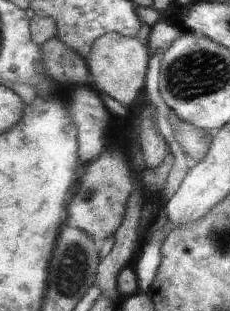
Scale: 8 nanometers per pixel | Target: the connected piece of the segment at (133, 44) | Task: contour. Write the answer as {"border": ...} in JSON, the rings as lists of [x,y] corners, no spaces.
{"border":[[[107,33],[93,43],[91,52],[84,59],[92,76],[92,87],[121,102],[123,106],[132,108],[137,97],[145,91],[144,82],[150,56],[148,48],[139,38]]]}

